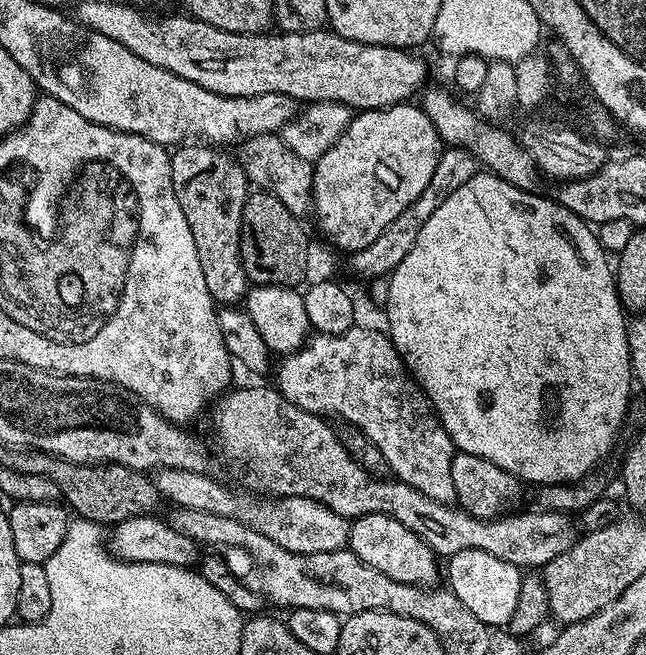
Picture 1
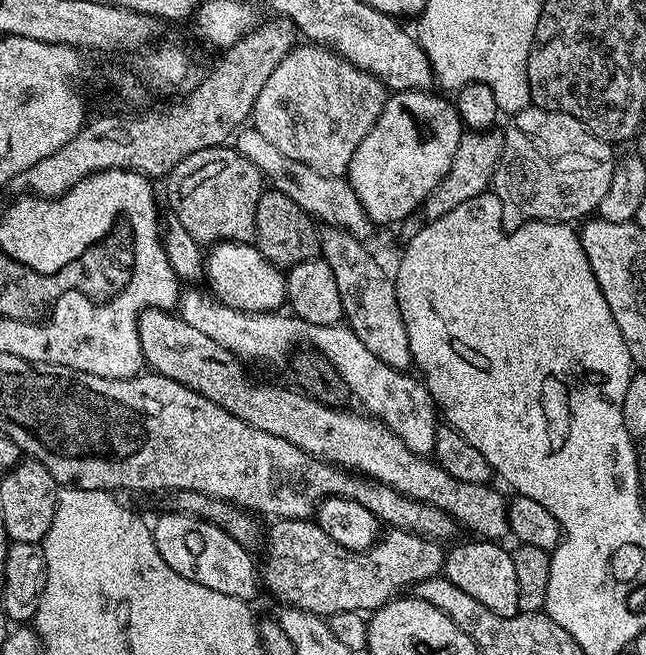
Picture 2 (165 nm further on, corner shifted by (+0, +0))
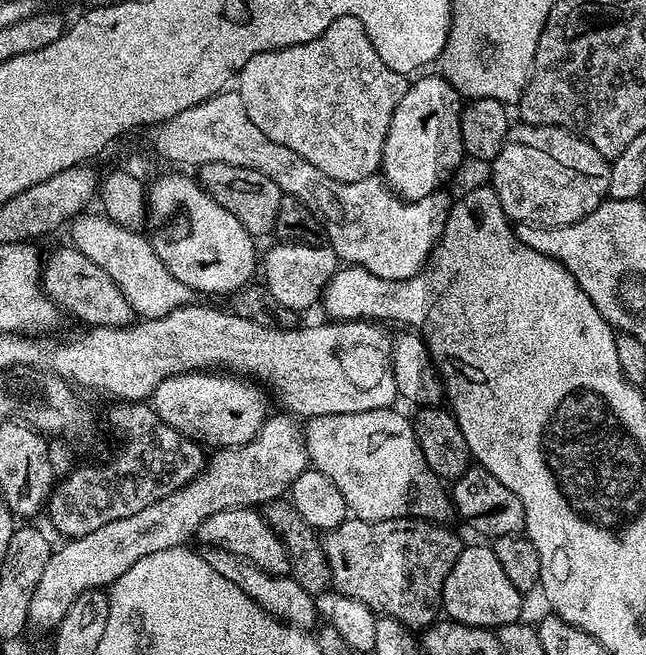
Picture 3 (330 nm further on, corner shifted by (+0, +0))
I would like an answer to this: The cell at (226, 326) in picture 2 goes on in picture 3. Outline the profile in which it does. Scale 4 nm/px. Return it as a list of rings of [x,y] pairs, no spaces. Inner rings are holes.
[[[92,210],[85,211],[72,220],[71,228],[71,243],[79,252],[86,254],[90,262],[102,266],[102,270],[110,274],[137,317],[146,320],[160,318],[193,299],[192,289],[178,282],[178,278],[174,278],[174,274],[166,270],[162,258],[154,254],[152,241],[147,235],[116,225],[103,214],[95,216]]]

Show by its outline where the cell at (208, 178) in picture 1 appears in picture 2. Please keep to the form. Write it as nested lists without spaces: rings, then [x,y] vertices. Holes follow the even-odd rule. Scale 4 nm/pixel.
[[[232,146],[197,150],[166,177],[170,212],[182,222],[194,242],[211,246],[217,242],[251,244],[256,239],[258,198],[266,190],[266,177]]]

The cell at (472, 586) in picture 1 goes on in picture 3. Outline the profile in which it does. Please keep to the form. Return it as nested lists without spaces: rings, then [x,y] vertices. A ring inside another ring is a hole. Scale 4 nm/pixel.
[[[487,543],[461,547],[458,562],[446,574],[442,612],[449,620],[475,628],[499,630],[507,624],[517,623],[524,612],[525,597],[506,578],[494,550]]]

